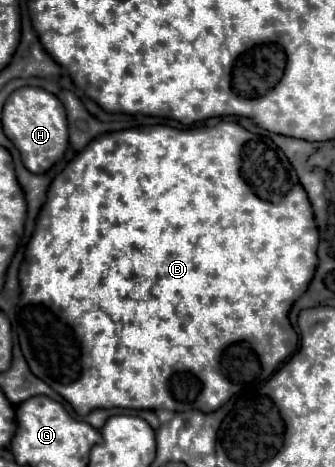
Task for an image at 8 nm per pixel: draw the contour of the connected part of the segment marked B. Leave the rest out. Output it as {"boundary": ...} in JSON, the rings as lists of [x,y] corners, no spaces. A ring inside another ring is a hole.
{"boundary":[[[224,120],[224,122],[216,124],[216,126],[202,126],[202,128],[190,128],[190,130],[178,130],[178,128],[172,128],[172,126],[150,126],[148,132],[136,130],[136,128],[132,128],[132,130],[120,130],[120,132],[108,132],[108,134],[102,134],[102,136],[94,138],[54,178],[54,182],[52,182],[52,186],[48,190],[48,200],[46,200],[46,204],[42,206],[42,210],[38,214],[34,234],[32,234],[32,238],[28,242],[28,248],[26,248],[26,258],[24,258],[22,266],[20,266],[22,300],[18,302],[18,310],[16,310],[18,312],[18,322],[20,322],[20,332],[18,332],[18,336],[20,336],[20,348],[22,348],[24,356],[26,356],[26,362],[30,366],[32,374],[38,376],[40,380],[44,380],[50,388],[54,388],[76,410],[76,414],[80,414],[80,416],[86,416],[86,414],[90,414],[90,410],[96,410],[96,408],[116,408],[116,406],[118,408],[134,408],[134,410],[146,410],[146,408],[148,410],[158,410],[158,408],[166,408],[166,410],[172,410],[172,412],[184,412],[184,410],[214,412],[220,406],[224,406],[234,394],[238,394],[246,384],[250,384],[250,382],[260,384],[260,382],[268,380],[274,374],[272,372],[272,358],[274,358],[274,370],[278,370],[278,366],[296,350],[296,346],[298,346],[298,334],[290,326],[288,312],[290,312],[290,306],[294,304],[294,300],[298,300],[306,292],[306,288],[308,288],[308,284],[310,284],[310,280],[314,276],[314,270],[316,270],[316,264],[318,264],[316,250],[318,250],[318,226],[316,226],[316,220],[314,220],[314,212],[312,212],[312,204],[308,200],[308,194],[302,188],[302,184],[298,182],[296,170],[290,166],[290,162],[284,156],[284,152],[270,138],[256,136],[256,134],[248,132],[246,128],[242,128],[234,120]],[[248,178],[260,178],[260,182],[258,182],[260,184],[260,192],[254,190],[254,184]]]}

